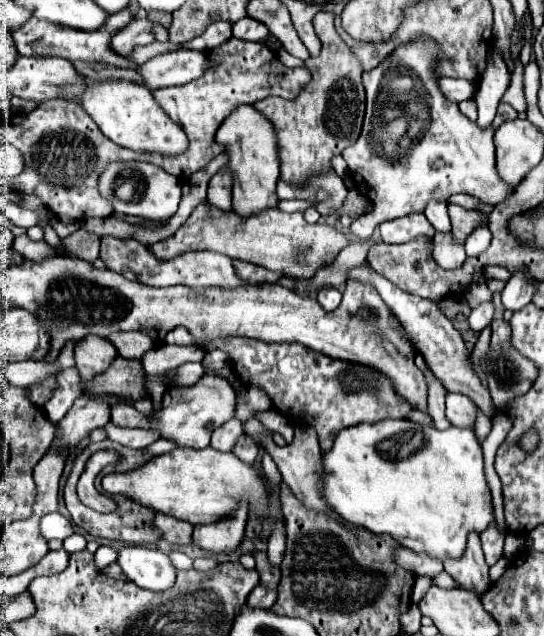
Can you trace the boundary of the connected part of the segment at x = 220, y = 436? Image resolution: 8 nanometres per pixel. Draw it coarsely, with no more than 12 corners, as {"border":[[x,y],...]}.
{"border":[[232,419],[212,433],[212,447],[232,451],[244,433],[242,421]]}

